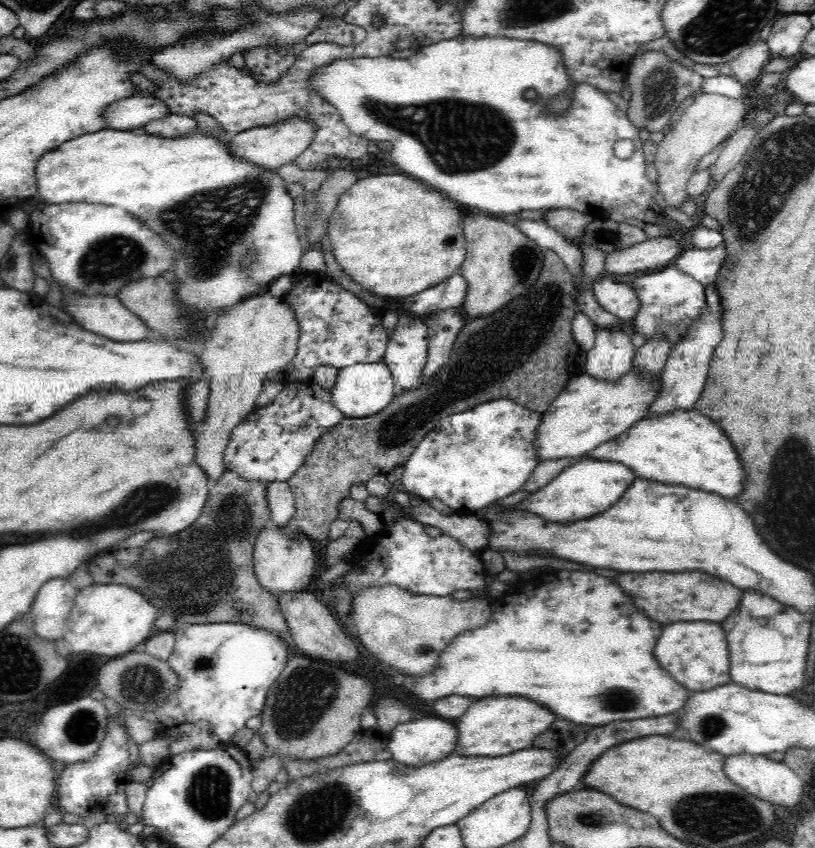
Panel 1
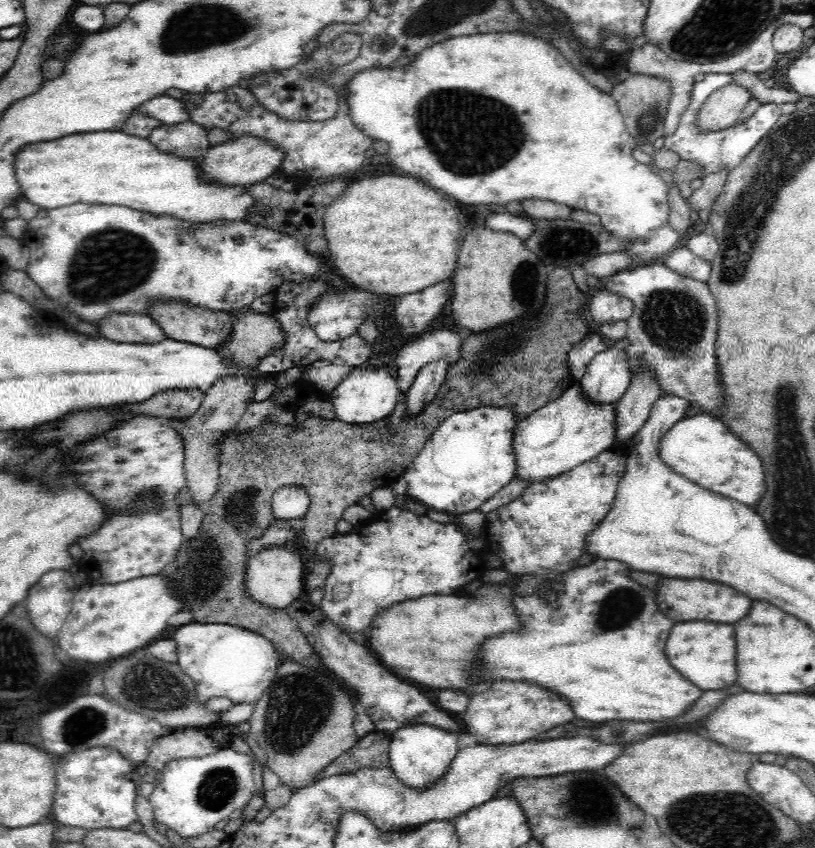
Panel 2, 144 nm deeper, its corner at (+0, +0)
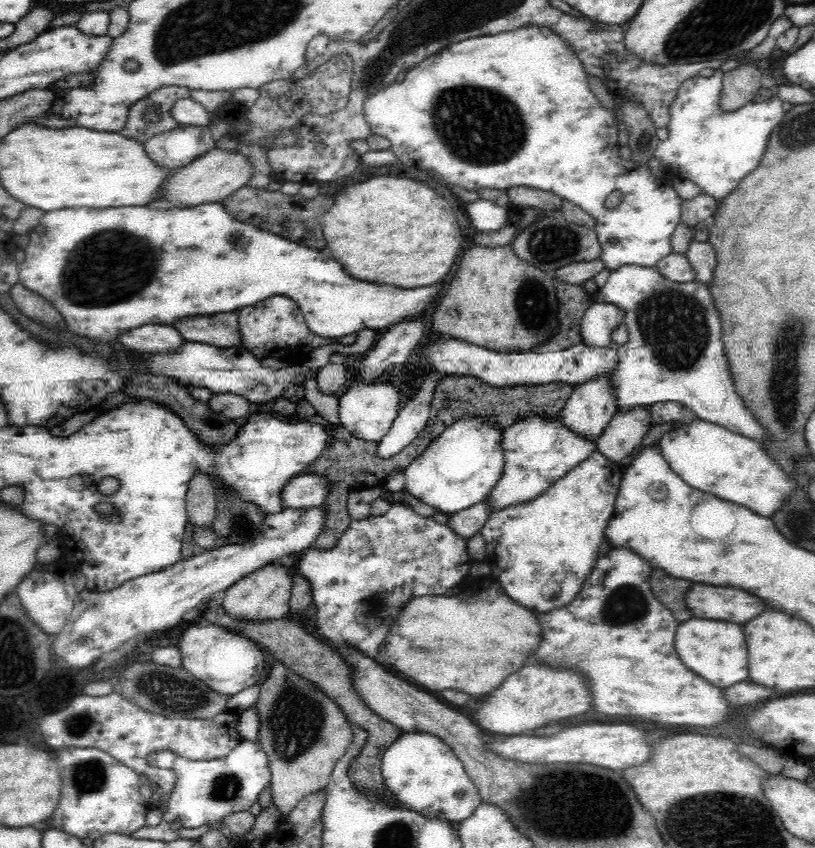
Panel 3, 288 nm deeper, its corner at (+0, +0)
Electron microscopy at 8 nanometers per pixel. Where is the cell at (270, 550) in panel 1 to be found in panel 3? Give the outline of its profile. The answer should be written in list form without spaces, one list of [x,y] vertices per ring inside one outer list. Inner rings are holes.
[[[268,562],[264,568],[250,572],[248,576],[232,584],[224,592],[222,608],[228,612],[228,616],[244,618],[250,622],[288,618],[290,616],[290,596],[292,596],[292,574],[294,570],[286,566],[274,566],[272,562]]]

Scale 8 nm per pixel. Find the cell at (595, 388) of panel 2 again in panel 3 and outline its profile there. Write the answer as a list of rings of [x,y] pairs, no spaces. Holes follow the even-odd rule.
[[[602,374],[574,386],[572,396],[560,412],[560,420],[578,436],[598,440],[616,412],[618,406],[612,392],[612,374]]]

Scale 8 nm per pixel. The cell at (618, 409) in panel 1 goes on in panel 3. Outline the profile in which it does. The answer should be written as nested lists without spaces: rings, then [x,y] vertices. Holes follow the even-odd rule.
[[[532,416],[532,418],[526,418],[522,422],[512,424],[512,428],[502,430],[502,448],[504,448],[504,470],[502,470],[502,476],[500,476],[498,484],[492,488],[490,496],[486,498],[490,502],[492,512],[498,512],[498,510],[504,510],[508,506],[524,504],[524,502],[530,502],[530,500],[538,498],[552,484],[556,484],[560,478],[564,478],[572,468],[576,468],[590,454],[594,454],[598,450],[598,444],[596,444],[596,440],[588,440],[586,436],[578,436],[576,432],[568,430],[562,424],[560,416],[554,418],[554,420],[548,420],[544,416]]]

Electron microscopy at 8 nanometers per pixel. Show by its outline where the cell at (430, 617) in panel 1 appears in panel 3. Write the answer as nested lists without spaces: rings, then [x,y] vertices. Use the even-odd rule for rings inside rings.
[[[486,578],[484,588],[474,596],[424,596],[410,600],[384,638],[384,648],[390,656],[390,670],[404,672],[412,682],[428,690],[460,690],[472,696],[494,692],[510,674],[530,664],[530,654],[540,644],[540,624],[532,610],[508,600],[504,588],[494,578]]]

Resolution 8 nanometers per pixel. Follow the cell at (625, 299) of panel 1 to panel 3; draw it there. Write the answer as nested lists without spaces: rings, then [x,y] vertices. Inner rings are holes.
[[[596,302],[592,304],[582,322],[580,322],[580,336],[582,344],[604,348],[612,342],[612,332],[624,324],[624,310],[616,304],[608,302]]]

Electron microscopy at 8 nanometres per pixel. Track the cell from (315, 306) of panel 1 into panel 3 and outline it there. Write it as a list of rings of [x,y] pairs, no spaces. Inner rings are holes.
[[[270,296],[268,300],[262,300],[254,306],[240,308],[236,314],[238,314],[238,324],[240,324],[242,348],[248,350],[252,356],[256,356],[258,362],[262,362],[266,358],[274,358],[274,360],[284,360],[284,362],[292,362],[292,364],[302,364],[314,348],[328,346],[328,344],[350,346],[358,340],[358,334],[340,336],[340,338],[320,338],[320,336],[316,336],[308,328],[300,306],[292,298],[286,298],[286,296]]]

